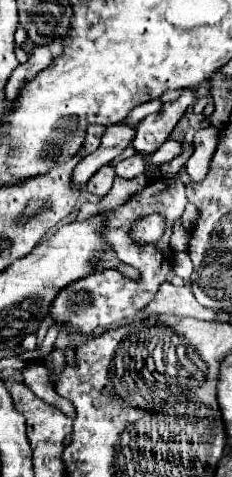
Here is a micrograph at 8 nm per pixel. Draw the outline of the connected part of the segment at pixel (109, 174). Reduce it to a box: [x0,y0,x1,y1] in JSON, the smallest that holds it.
[86,164,116,196]

